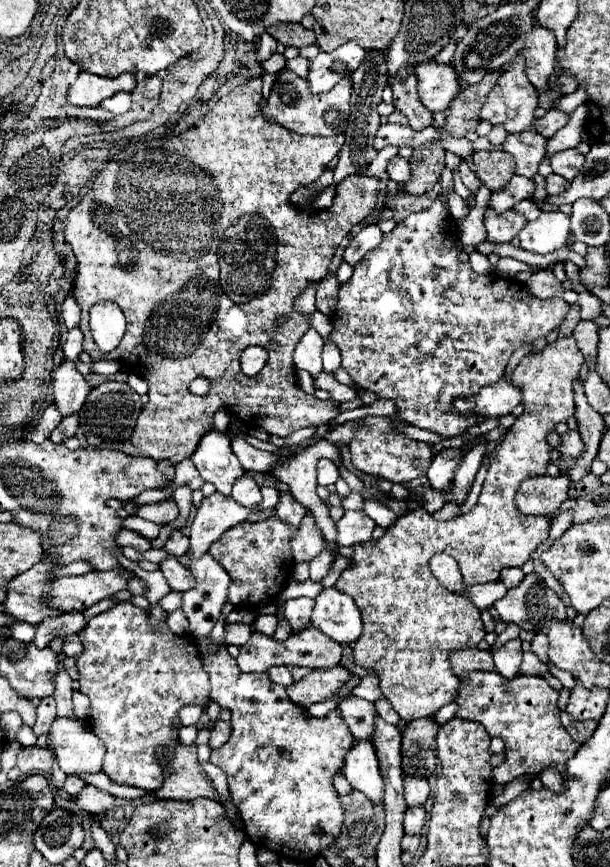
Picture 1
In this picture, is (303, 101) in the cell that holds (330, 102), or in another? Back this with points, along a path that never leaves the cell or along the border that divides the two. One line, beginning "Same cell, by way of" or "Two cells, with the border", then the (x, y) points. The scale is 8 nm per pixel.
Same cell, by way of (322, 105)

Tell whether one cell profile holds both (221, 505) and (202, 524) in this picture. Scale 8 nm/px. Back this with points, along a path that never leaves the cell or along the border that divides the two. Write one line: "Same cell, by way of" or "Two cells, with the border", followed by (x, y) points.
Same cell, by way of (208, 515)

